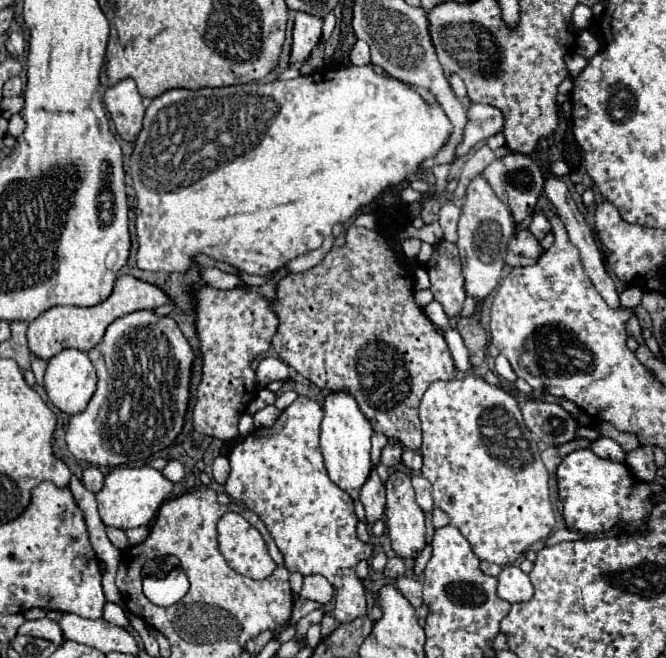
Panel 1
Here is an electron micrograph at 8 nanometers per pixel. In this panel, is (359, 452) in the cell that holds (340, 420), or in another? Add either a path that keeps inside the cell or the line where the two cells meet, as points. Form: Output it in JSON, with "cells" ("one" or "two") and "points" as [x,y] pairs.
{"cells":"one","points":[[348,432],[359,444]]}

